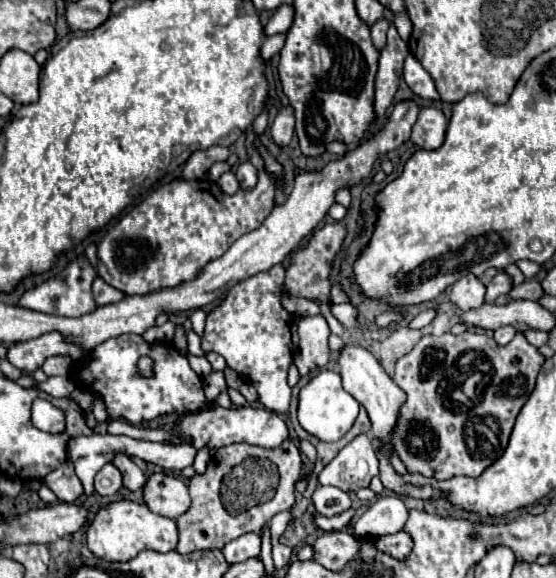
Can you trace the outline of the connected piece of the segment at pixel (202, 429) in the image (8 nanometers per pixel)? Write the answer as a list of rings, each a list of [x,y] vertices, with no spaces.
[[[211,405],[207,411],[201,411],[197,415],[183,415],[183,419],[179,421],[179,431],[185,437],[189,437],[197,449],[209,445],[211,453],[215,453],[219,447],[225,447],[231,443],[251,443],[251,445],[259,445],[265,449],[273,449],[289,439],[287,425],[275,411],[259,409],[253,405],[229,407],[229,409]]]

